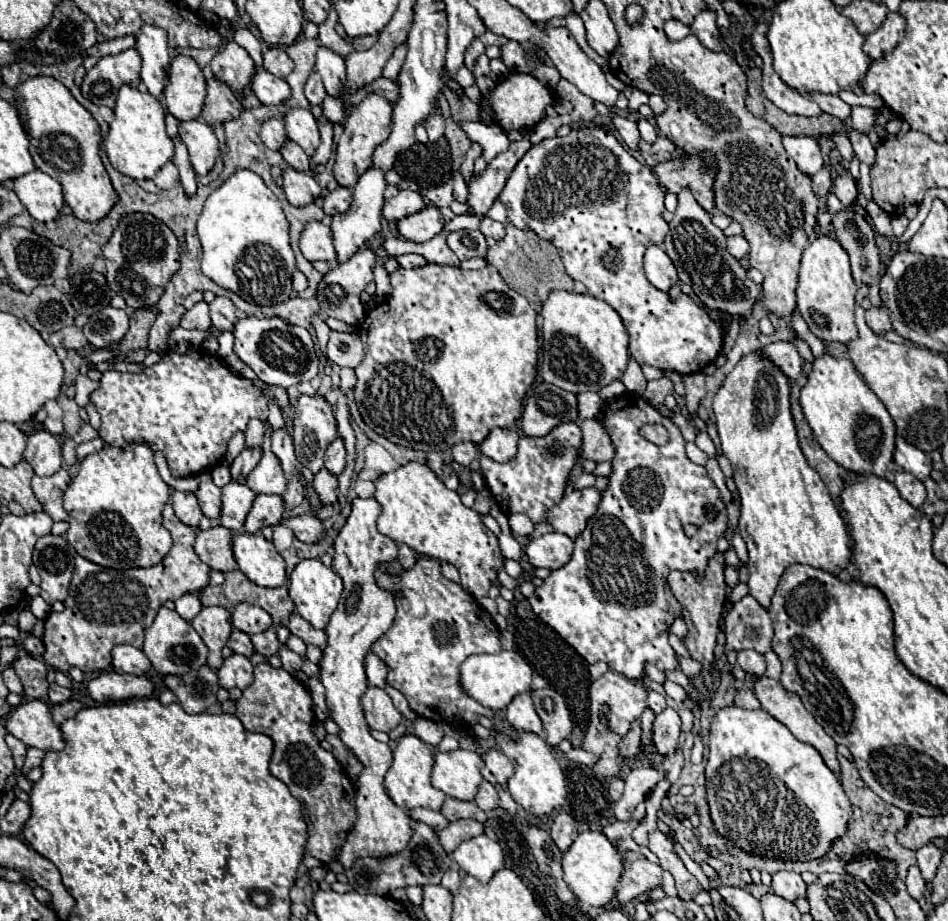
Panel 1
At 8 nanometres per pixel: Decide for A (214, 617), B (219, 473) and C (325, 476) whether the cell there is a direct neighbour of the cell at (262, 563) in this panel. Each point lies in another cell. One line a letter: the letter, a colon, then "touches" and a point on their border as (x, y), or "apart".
A: apart
B: apart
C: apart

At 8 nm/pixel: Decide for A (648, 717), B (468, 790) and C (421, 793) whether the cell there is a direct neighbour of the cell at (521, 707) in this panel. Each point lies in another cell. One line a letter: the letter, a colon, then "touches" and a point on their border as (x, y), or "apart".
A: apart
B: apart
C: apart

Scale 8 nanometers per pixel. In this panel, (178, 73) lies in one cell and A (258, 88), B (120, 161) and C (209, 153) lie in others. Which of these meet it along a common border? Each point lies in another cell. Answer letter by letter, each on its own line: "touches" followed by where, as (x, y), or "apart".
A: apart
B: touches (164, 105)
C: touches (189, 120)

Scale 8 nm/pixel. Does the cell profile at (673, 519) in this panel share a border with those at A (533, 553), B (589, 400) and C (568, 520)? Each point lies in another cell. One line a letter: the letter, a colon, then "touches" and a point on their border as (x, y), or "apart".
A: touches (568, 561)
B: touches (601, 410)
C: touches (589, 518)

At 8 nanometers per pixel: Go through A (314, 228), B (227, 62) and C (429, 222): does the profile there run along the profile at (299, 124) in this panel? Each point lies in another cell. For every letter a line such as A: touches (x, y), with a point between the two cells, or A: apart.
A: apart
B: apart
C: apart

